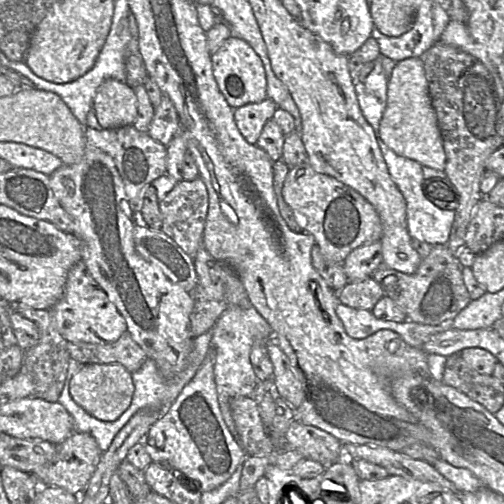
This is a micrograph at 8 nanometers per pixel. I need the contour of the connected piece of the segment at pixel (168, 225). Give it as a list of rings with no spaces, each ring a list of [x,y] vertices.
[[[198,177],[191,181],[180,180],[166,197],[159,202],[162,216],[161,231],[192,259],[203,247],[203,234],[208,211],[208,193],[203,180]]]

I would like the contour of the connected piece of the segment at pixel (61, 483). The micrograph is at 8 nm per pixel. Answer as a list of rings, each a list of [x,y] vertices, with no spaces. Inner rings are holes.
[[[74,431],[56,445],[56,456],[49,465],[37,467],[32,473],[41,486],[57,486],[82,497],[102,451],[88,433]]]

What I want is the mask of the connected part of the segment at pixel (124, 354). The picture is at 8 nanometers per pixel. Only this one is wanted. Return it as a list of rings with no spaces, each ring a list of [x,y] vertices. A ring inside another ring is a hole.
[[[127,331],[113,343],[91,344],[67,341],[66,347],[70,357],[82,365],[118,363],[130,373],[138,370],[148,359]]]

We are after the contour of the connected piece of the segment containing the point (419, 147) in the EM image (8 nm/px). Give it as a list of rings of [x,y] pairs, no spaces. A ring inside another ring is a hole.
[[[420,57],[400,60],[388,81],[387,105],[380,121],[383,142],[397,155],[435,170],[443,170],[446,155],[437,116],[428,91],[428,82]]]

